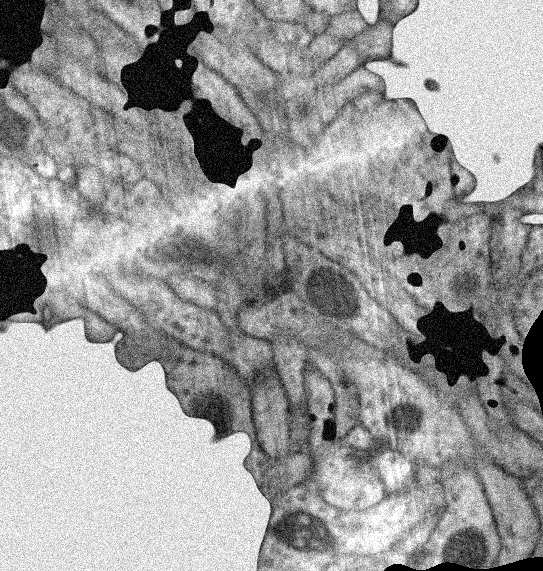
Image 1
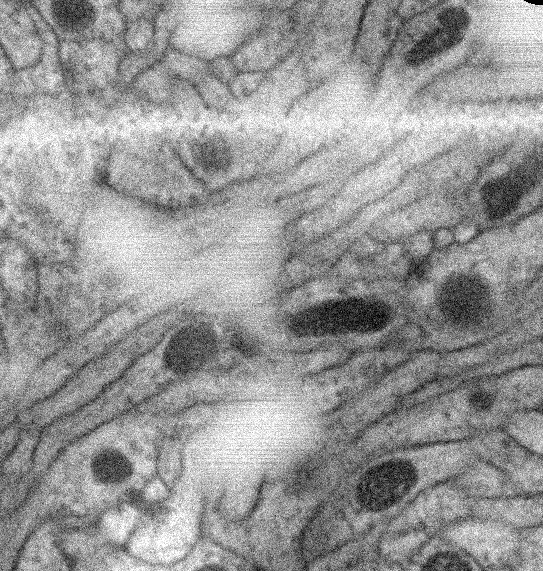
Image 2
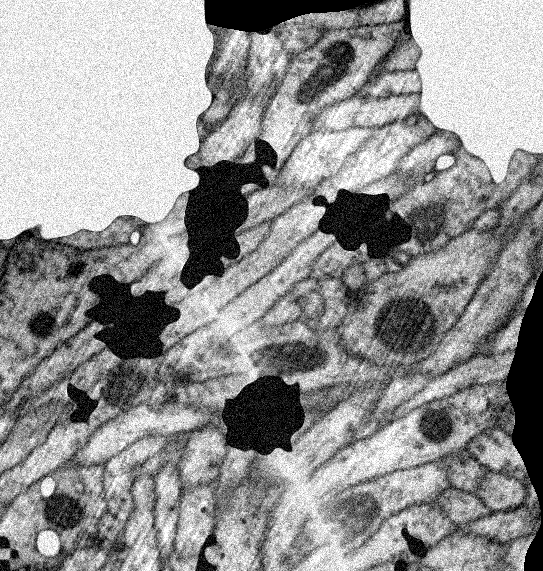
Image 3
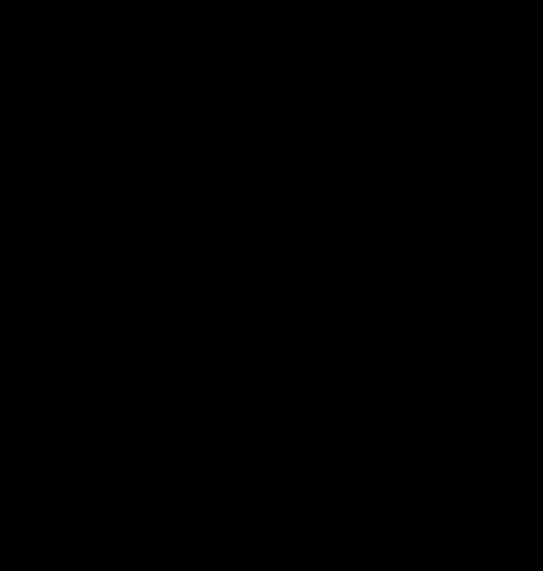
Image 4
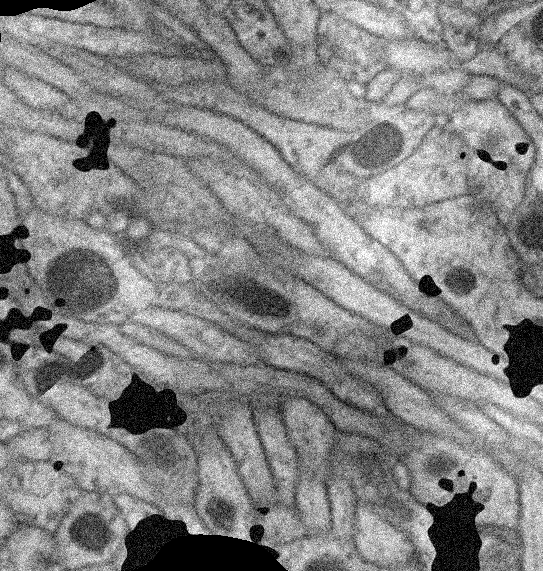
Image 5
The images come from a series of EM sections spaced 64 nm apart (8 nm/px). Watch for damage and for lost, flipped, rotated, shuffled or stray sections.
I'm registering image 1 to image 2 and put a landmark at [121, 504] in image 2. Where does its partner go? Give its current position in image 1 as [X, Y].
[392, 453]

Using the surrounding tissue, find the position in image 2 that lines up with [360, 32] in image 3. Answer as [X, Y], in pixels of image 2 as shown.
[478, 0]

